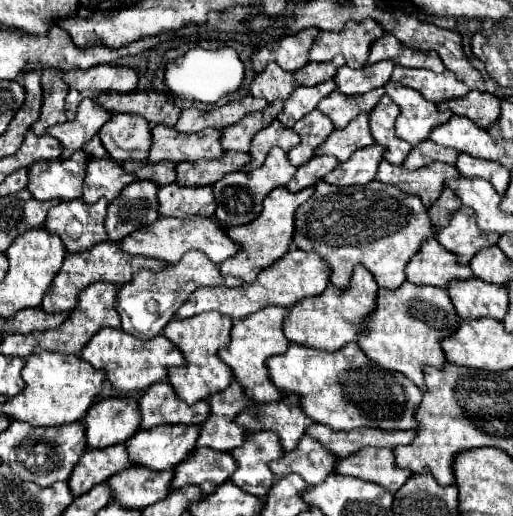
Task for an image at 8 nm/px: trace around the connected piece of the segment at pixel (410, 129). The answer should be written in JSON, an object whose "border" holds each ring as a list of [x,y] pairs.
{"border":[[[389,81],[383,89],[401,109],[395,121],[395,131],[411,145],[425,141],[429,137],[429,129],[445,123],[453,115],[451,111],[437,111],[433,101],[423,99],[415,89],[407,89],[395,81]]]}

